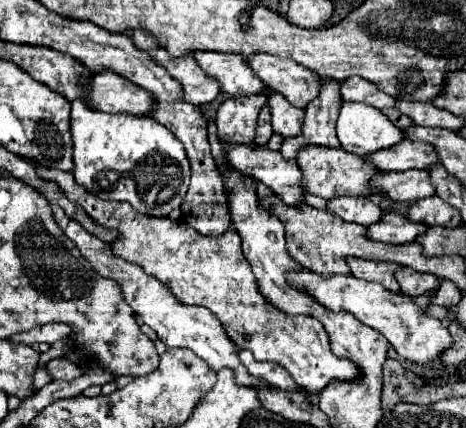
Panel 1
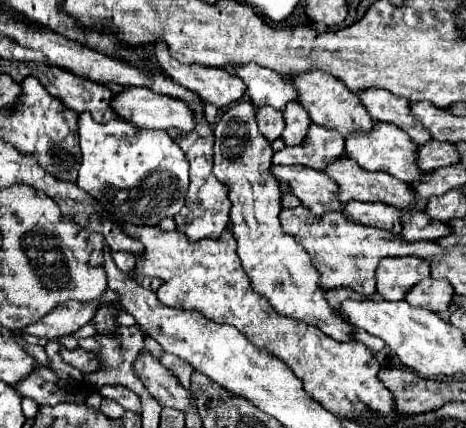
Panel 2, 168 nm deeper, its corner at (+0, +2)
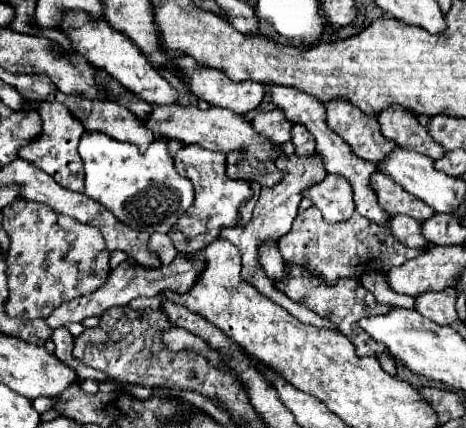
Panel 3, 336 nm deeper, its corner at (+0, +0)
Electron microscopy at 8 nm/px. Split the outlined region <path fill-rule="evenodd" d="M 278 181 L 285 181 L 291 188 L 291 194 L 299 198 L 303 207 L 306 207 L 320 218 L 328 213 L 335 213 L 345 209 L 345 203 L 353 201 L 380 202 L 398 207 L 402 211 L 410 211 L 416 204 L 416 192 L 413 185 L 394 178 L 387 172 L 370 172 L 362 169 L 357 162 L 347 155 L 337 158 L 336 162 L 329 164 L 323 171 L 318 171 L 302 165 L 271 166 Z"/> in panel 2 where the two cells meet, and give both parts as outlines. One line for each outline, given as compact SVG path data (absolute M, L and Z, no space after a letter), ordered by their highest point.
M347 155L337 158L336 162L329 164L323 172L329 174L330 178L337 182L339 187L338 199L341 199L342 203L353 201L380 202L398 207L402 211L410 211L412 206L416 204L417 194L414 192L413 185L407 185L406 182L401 182L387 172L370 172L362 169L357 162Z
M273 165L270 172L278 181L287 182L291 194L299 198L301 205L318 218L345 209L345 203L338 199L337 182L326 172L302 165Z

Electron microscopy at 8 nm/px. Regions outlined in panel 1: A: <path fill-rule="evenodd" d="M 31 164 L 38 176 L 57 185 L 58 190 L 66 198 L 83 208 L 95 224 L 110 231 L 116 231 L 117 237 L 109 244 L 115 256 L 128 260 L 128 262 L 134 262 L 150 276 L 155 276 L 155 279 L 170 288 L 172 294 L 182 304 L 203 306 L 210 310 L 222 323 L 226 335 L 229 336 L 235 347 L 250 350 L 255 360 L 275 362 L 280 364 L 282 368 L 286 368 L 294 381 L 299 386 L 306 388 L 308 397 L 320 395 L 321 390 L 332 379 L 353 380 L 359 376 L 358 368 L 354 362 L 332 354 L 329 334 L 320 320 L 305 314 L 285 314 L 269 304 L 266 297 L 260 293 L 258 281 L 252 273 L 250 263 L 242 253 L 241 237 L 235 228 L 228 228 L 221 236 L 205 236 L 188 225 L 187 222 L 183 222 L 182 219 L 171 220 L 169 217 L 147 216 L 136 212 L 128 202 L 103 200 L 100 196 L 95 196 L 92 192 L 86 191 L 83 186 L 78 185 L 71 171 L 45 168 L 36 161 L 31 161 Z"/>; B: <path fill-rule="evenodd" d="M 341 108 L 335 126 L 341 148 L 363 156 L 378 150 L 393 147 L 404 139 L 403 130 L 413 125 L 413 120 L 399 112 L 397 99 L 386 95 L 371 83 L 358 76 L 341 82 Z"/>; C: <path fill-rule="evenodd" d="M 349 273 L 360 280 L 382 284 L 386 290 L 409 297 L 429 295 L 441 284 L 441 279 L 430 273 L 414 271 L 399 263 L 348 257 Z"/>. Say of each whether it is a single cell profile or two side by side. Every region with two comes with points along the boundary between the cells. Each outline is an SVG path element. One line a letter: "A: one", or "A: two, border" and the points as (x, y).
A: one
B: two, border (341, 101), (348, 100), (368, 103), (381, 111), (402, 131)
C: two, border (400, 264), (392, 275), (397, 281), (401, 292)

